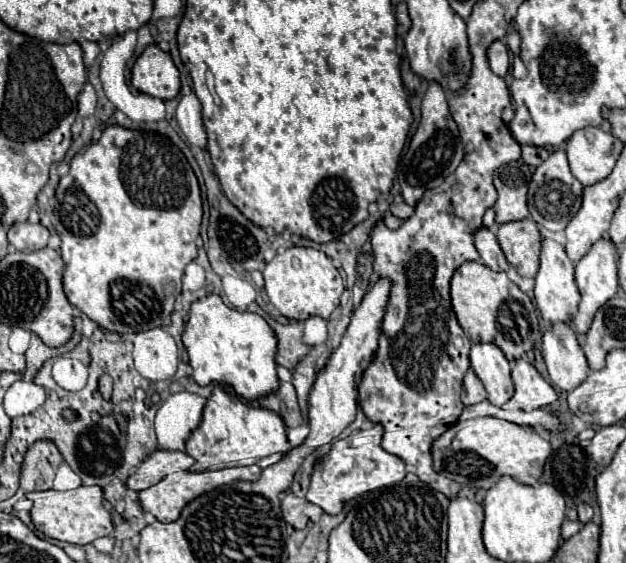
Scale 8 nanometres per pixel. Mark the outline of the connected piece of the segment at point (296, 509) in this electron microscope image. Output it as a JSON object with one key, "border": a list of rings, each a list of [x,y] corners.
{"border":[[[288,494],[282,502],[282,516],[288,524],[294,528],[304,528],[308,522],[308,516],[304,514],[304,498],[298,498],[296,494]]]}

